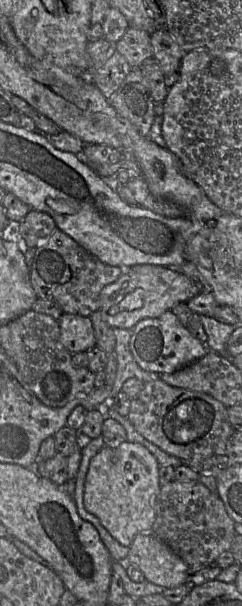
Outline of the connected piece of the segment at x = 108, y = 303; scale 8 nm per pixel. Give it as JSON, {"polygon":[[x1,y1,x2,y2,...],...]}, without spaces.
{"polygon":[[137,265,124,269,121,277,101,292,101,312,113,329,133,328,140,320,157,318,179,303,187,303,201,291,200,286,177,268]]}

